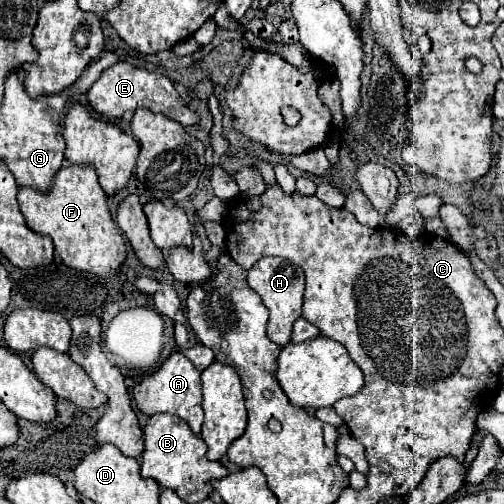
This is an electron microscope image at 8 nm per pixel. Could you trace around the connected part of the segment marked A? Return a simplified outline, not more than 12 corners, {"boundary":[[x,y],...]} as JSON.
{"boundary":[[173,353],[141,379],[141,413],[179,415],[199,435],[200,372]]}

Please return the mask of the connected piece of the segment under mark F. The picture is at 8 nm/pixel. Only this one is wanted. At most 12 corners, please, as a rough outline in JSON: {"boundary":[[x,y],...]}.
{"boundary":[[93,167],[17,199],[69,269],[119,273],[127,247]]}

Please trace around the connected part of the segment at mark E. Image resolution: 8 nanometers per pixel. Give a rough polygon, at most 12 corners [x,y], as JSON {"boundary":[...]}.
{"boundary":[[115,63],[89,89],[93,111],[149,109],[183,127],[197,115],[161,73]]}

